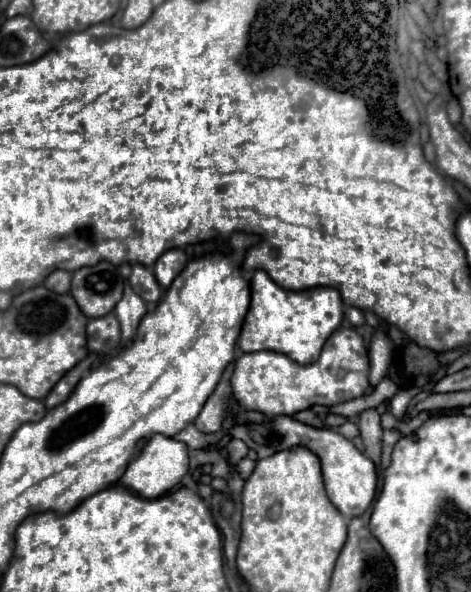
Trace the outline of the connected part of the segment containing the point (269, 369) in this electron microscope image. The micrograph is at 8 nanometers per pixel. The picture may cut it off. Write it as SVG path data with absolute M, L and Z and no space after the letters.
M340 326L326 340L320 358L308 366L300 366L286 354L268 350L242 354L234 362L230 386L236 402L246 410L264 412L266 416L292 416L314 404L334 406L362 396L368 388L368 372L370 364L364 340L352 326Z

